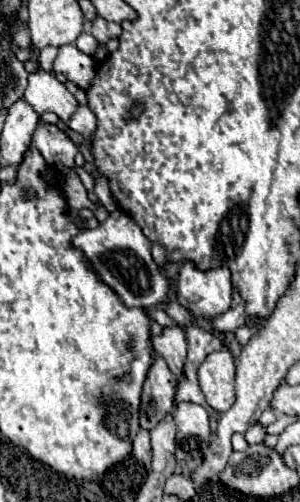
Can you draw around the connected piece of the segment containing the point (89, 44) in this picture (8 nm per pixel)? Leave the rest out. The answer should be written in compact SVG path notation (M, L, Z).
M83 32L83 34L77 38L75 46L77 46L81 52L85 52L85 54L93 54L93 52L97 50L97 40L95 40L89 32Z

